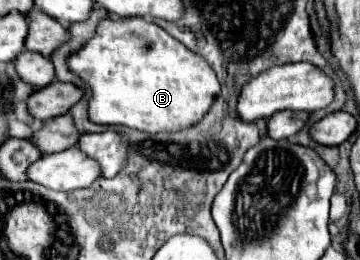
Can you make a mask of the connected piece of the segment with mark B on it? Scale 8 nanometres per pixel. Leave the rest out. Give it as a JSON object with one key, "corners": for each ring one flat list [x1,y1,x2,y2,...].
{"corners":[[106,19,98,25,96,35,68,59,70,69,80,75,94,91,90,101,90,119,100,125,126,125,130,129,160,133,160,131,182,131,184,127,196,125,212,107,220,93,220,83,212,67,194,51,184,47,162,27,146,19]]}

